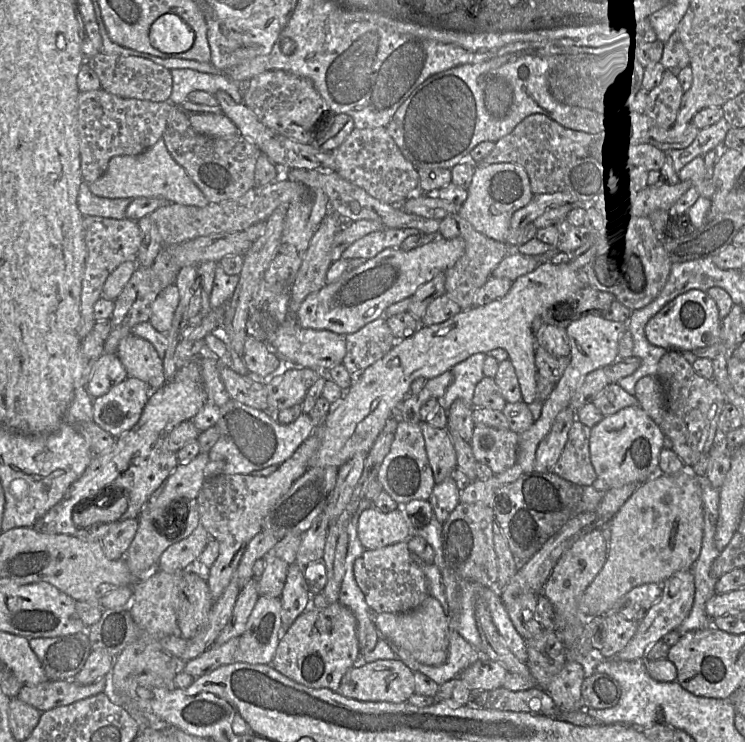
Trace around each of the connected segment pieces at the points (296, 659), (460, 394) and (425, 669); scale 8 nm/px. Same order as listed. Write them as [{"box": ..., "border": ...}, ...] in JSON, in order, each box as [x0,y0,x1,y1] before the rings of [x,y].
[{"box":[270,601,361,692],"border":[[[339,601],[323,608],[310,607],[301,613],[282,634],[270,665],[291,680],[310,688],[328,688],[338,692],[343,675],[361,656],[357,637],[357,620],[353,612]]]},{"box":[442,353,486,417],"border":[[[476,353],[452,368],[453,381],[442,398],[447,417],[449,407],[457,399],[472,407],[475,387],[485,377],[483,364],[486,356],[485,353]]]},{"box":[389,629,482,686],"border":[[[452,629],[449,632],[448,656],[440,665],[423,664],[412,658],[403,648],[393,644],[389,645],[410,670],[424,673],[439,686],[458,676],[482,657],[477,649]]]}]

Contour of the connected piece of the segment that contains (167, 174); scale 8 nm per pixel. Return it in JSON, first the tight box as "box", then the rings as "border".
{"box":[88,139,209,208],"border":[[[162,139],[143,153],[111,158],[105,173],[88,186],[93,194],[103,198],[157,198],[172,204],[201,208],[209,204],[184,168],[172,158]]]}

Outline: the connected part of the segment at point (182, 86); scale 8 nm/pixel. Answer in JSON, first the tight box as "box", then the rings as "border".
{"box":[169,69,243,106],"border":[[[174,69],[172,76],[172,93],[169,99],[175,106],[181,106],[193,91],[205,91],[215,95],[219,91],[228,93],[235,103],[243,103],[243,95],[239,91],[237,82],[226,75],[199,72],[192,69]]]}

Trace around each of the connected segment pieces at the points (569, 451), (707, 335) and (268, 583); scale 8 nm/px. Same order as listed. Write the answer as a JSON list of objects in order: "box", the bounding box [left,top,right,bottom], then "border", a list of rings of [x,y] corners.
[{"box":[552,419,597,486],"border":[[[575,419],[552,473],[579,486],[593,485],[597,475],[590,460],[590,432],[591,428]]]},{"box":[645,289,721,351],"border":[[[692,289],[667,303],[645,326],[649,343],[666,350],[693,351],[720,343],[721,319],[715,301],[704,291]]]},{"box":[257,551,288,598],"border":[[[269,551],[262,558],[264,571],[257,581],[257,592],[259,596],[280,598],[288,571],[288,564],[278,558],[273,551]]]}]

